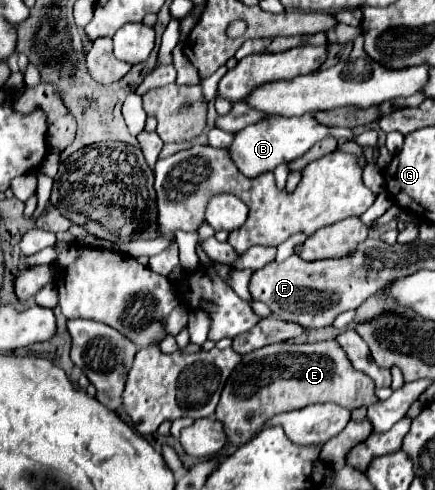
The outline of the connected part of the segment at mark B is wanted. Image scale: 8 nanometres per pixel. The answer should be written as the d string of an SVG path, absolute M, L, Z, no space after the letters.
M308 113L308 115L296 117L296 119L280 119L280 117L262 119L262 121L254 123L254 125L244 127L242 131L238 131L234 135L234 141L228 145L228 155L236 163L236 167L240 171L244 171L246 177L256 178L262 173L274 171L280 163L290 163L290 161L302 157L316 141L324 139L326 135L332 135L337 140L340 138L346 141L353 140L361 146L376 146L378 140L378 134L373 129L368 129L356 136L349 128L326 127L326 125L318 123L312 113Z

